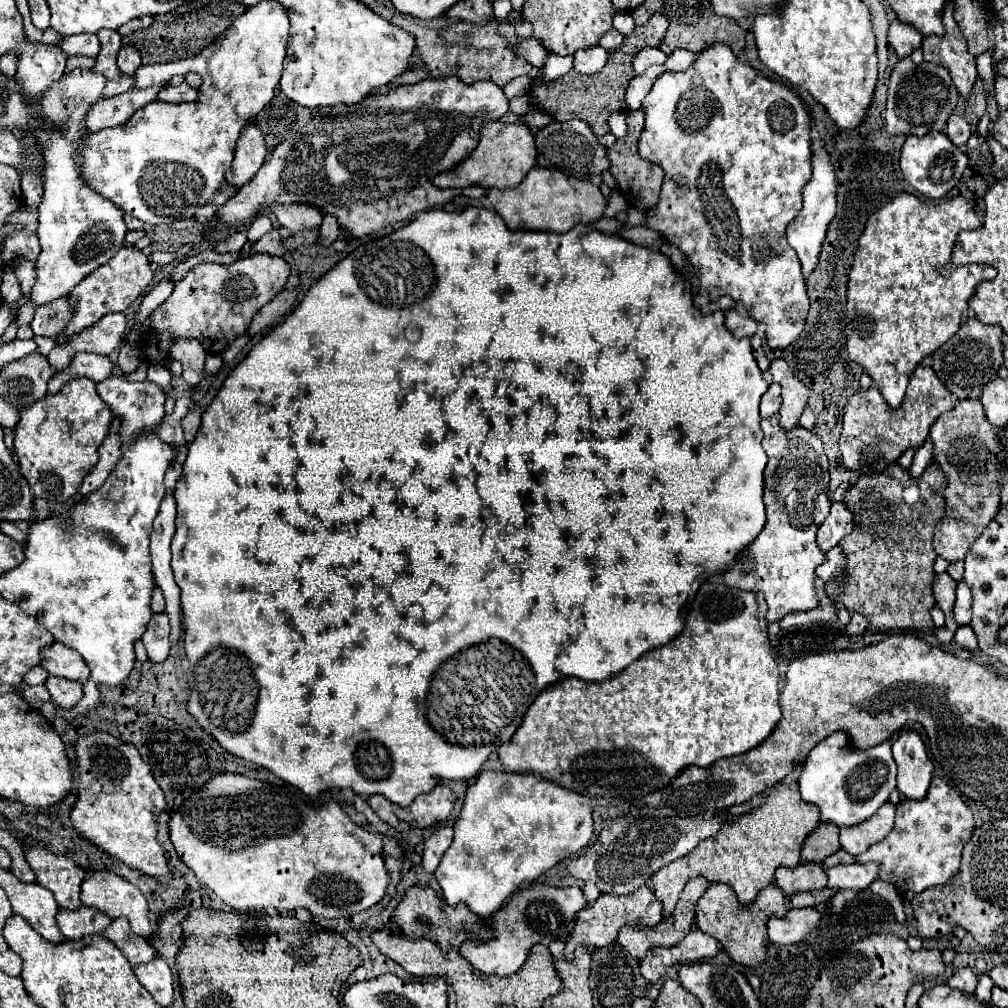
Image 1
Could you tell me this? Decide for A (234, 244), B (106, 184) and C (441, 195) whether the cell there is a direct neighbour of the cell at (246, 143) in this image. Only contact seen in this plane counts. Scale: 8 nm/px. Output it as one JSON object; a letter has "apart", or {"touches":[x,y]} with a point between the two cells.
{"A":"apart","B":{"touches":[235,147]},"C":{"touches":[257,170]}}

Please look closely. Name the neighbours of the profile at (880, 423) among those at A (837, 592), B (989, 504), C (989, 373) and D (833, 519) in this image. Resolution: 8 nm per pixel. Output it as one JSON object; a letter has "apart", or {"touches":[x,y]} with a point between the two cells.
{"A":{"touches":[880,470]},"B":{"touches":[940,416]},"C":{"touches":[942,382]},"D":"apart"}

